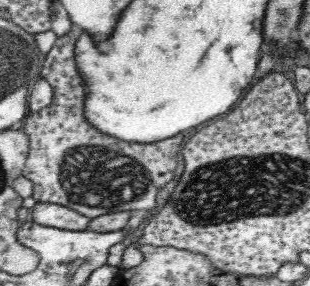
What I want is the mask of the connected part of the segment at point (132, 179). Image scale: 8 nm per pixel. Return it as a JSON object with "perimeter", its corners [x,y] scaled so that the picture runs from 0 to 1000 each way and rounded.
{"perimeter":[[[235,87],[145,196],[129,269],[171,308],[165,367],[81,416],[74,451],[90,483],[90,545],[74,615],[106,636],[119,706],[203,717],[287,766],[348,745],[494,731],[506,661],[565,619],[590,465],[494,507],[413,503],[303,451],[271,409],[274,315],[248,266],[242,143],[261,101]]]}

